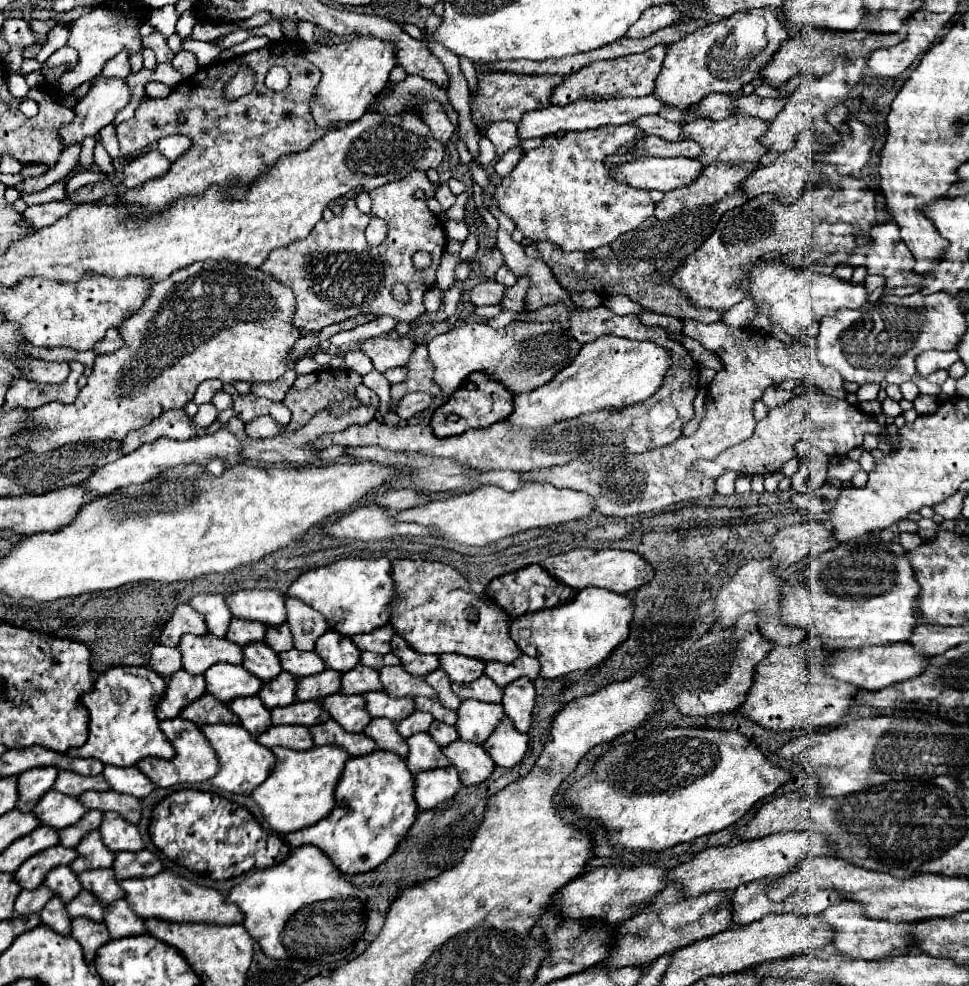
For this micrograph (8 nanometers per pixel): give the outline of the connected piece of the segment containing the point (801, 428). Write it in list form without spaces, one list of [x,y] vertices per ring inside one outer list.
[[[807,388],[803,394],[791,398],[783,406],[769,410],[769,414],[761,422],[757,422],[755,434],[749,440],[729,446],[713,460],[697,460],[693,464],[693,470],[713,480],[717,480],[727,470],[743,476],[765,476],[765,472],[777,472],[787,460],[797,456],[795,444],[799,440],[821,448],[827,456],[845,456],[847,452],[863,444],[865,434],[879,436],[883,434],[883,430],[885,428],[875,418],[861,412],[859,406],[847,402],[845,398],[833,398],[817,388]]]

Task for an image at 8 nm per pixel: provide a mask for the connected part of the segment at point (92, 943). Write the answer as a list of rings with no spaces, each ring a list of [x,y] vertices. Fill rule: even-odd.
[[[75,918],[71,922],[71,936],[83,946],[87,964],[93,964],[97,948],[111,940],[109,932],[107,932],[107,926],[103,922],[97,924],[97,922],[87,920],[87,918]]]

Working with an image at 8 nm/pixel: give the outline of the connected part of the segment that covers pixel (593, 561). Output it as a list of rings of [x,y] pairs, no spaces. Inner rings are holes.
[[[577,548],[577,550],[565,552],[565,554],[555,554],[555,556],[545,558],[543,568],[553,578],[557,578],[559,582],[563,582],[575,590],[583,590],[587,586],[597,586],[597,588],[605,588],[605,590],[611,590],[617,594],[627,594],[653,580],[653,568],[635,552],[625,552],[625,550]]]

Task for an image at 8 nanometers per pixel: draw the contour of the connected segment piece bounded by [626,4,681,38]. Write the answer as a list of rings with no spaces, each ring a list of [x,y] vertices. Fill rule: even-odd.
[[[663,4],[663,6],[651,6],[643,16],[639,18],[639,28],[633,24],[626,35],[630,38],[643,38],[653,34],[659,28],[671,26],[675,20],[681,18],[681,12],[673,4]]]

